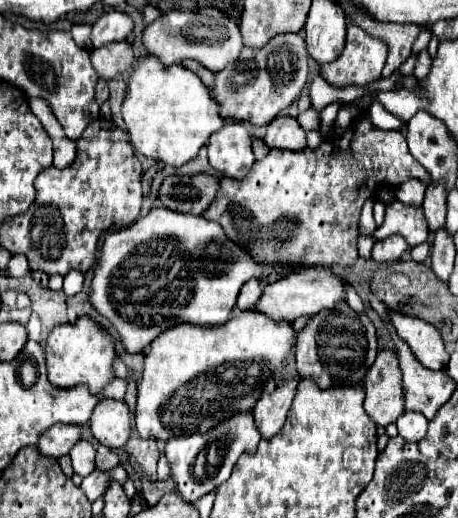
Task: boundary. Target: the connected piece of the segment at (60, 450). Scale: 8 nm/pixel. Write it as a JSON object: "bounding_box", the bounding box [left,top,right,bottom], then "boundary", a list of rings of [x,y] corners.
{"bounding_box":[37,425,85,457],"boundary":[[[53,425],[43,437],[39,439],[37,449],[47,457],[63,457],[71,451],[71,447],[81,441],[85,425]]]}

